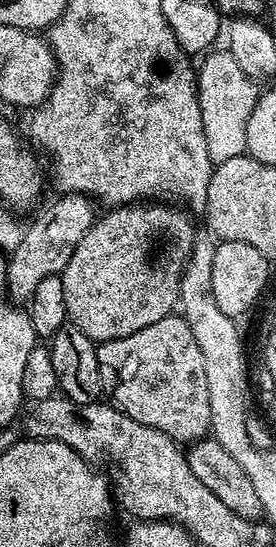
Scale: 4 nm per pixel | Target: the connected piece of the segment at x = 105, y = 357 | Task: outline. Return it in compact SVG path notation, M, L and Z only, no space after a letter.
M173 315L166 319L158 319L158 323L150 323L150 327L136 329L134 335L126 335L122 339L114 339L113 341L99 342L96 347L96 354L98 355L98 367L102 375L102 383L104 384L104 393L107 400L126 415L130 416L131 419L136 419L138 423L165 432L170 439L177 443L195 443L209 436L210 394L206 388L206 366L202 360L202 347L198 347L198 339L194 339L194 334L190 331L190 327L184 321L183 316Z

